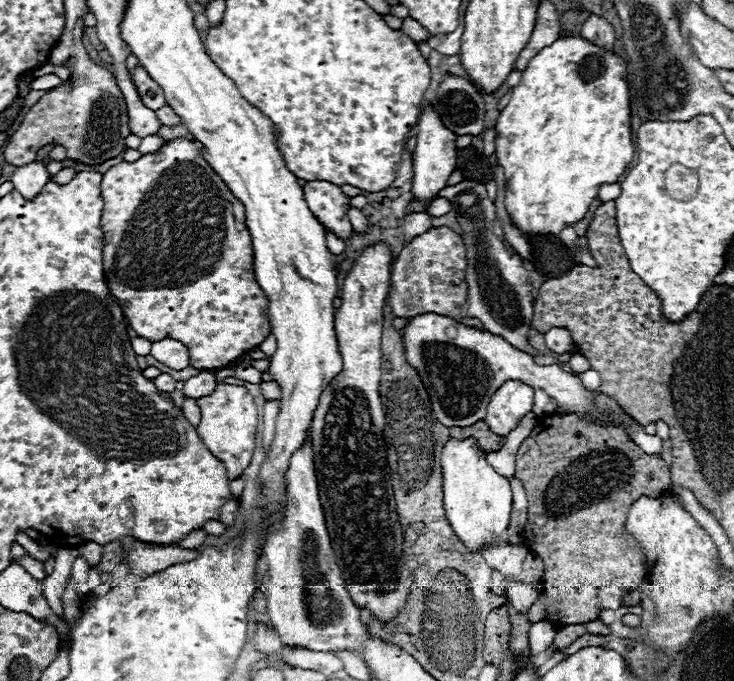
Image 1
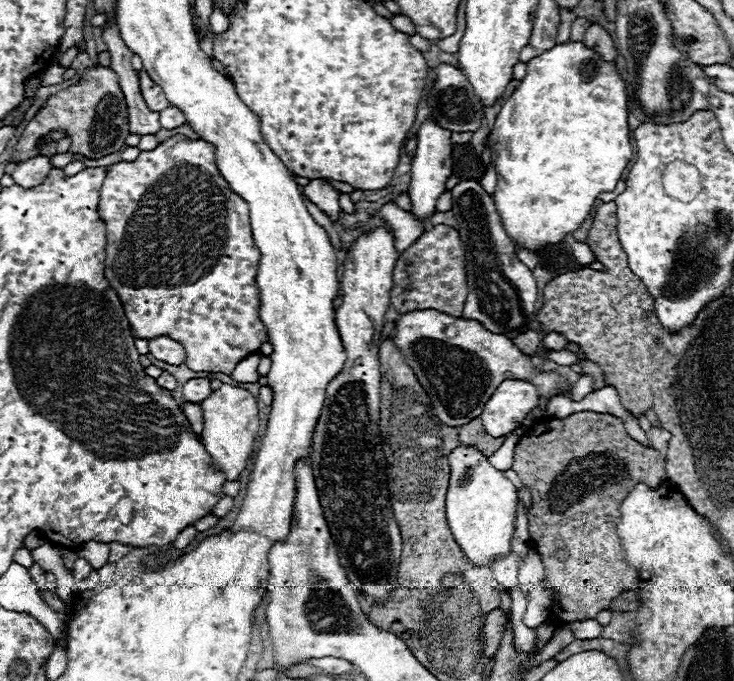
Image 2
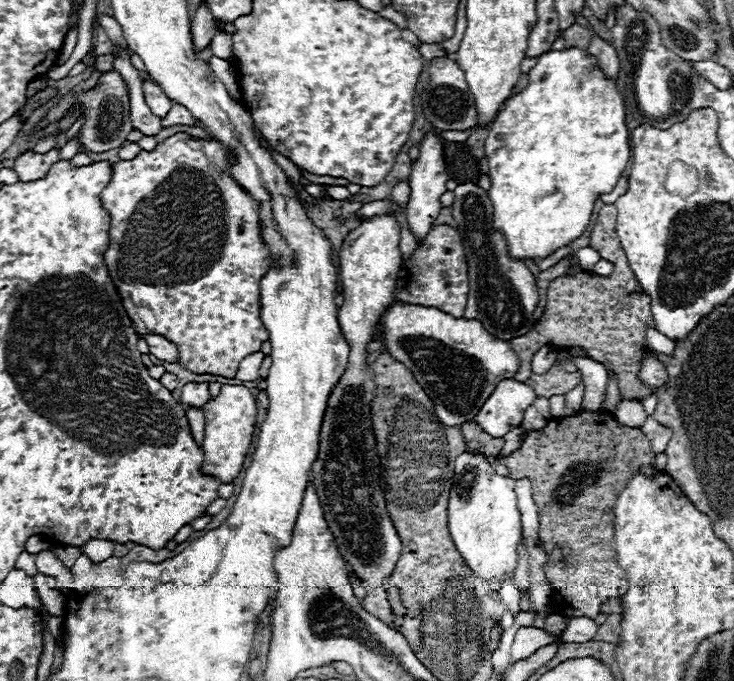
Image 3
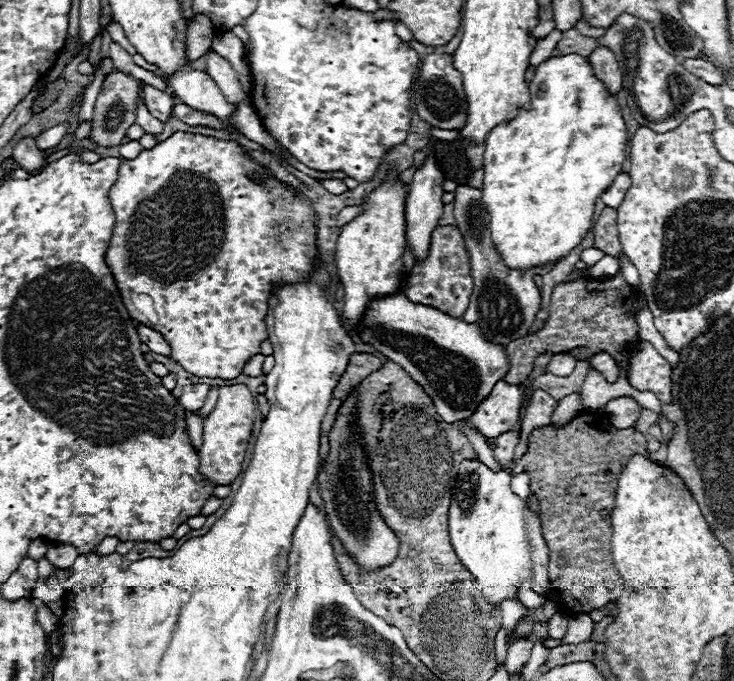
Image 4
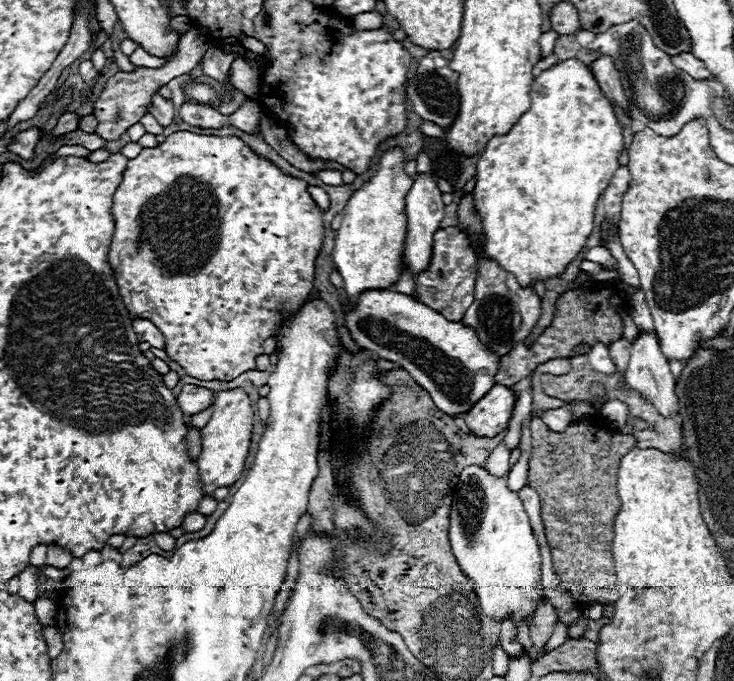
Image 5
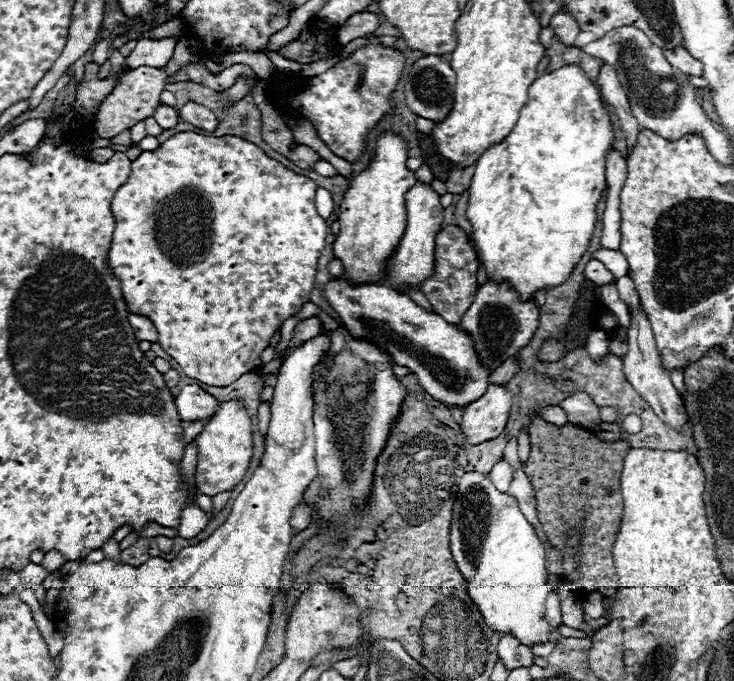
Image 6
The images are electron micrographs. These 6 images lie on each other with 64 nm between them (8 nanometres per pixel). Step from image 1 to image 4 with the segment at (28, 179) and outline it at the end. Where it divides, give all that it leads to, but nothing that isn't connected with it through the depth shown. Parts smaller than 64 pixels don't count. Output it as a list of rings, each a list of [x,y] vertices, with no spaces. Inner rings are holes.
[[[26,138],[16,144],[14,148],[14,160],[16,164],[26,172],[36,172],[42,168],[42,162],[46,164],[46,158],[42,158],[40,150],[34,144],[34,138]]]

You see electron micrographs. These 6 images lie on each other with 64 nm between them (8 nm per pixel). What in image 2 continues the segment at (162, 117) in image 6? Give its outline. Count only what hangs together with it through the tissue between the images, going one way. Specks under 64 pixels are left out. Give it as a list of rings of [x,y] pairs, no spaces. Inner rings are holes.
[[[140,70],[140,72],[138,72],[138,78],[140,78],[142,98],[144,98],[144,102],[150,106],[150,110],[160,112],[160,110],[164,110],[164,108],[168,108],[168,106],[170,106],[170,102],[166,100],[166,96],[164,96],[162,88],[160,88],[158,84],[154,84],[154,82],[150,80],[150,76],[148,76],[144,70]]]

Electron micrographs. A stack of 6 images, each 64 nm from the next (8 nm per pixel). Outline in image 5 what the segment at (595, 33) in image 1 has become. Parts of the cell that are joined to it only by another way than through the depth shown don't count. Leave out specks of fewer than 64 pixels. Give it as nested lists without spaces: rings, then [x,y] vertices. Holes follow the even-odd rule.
[[[600,56],[592,62],[592,74],[596,78],[596,82],[600,84],[604,96],[614,102],[616,106],[622,106],[626,108],[628,102],[626,102],[626,96],[624,96],[624,90],[622,90],[622,82],[620,82],[620,74],[612,62],[610,56]]]

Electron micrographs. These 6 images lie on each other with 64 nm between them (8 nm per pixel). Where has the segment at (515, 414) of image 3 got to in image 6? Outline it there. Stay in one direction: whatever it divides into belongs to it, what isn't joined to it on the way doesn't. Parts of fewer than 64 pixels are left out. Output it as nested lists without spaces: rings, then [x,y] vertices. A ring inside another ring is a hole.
[[[490,384],[486,394],[474,400],[470,406],[464,408],[462,416],[462,432],[470,444],[478,444],[484,440],[496,438],[510,416],[512,394],[508,388]]]

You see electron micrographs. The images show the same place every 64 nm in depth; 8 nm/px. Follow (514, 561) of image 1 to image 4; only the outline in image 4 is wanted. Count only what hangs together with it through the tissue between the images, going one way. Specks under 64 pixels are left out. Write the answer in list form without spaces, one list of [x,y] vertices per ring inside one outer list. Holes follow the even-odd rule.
[[[508,598],[508,600],[502,602],[502,616],[504,616],[502,618],[502,626],[510,632],[514,628],[514,624],[522,616],[526,616],[526,608],[524,608],[524,604],[518,598]]]

